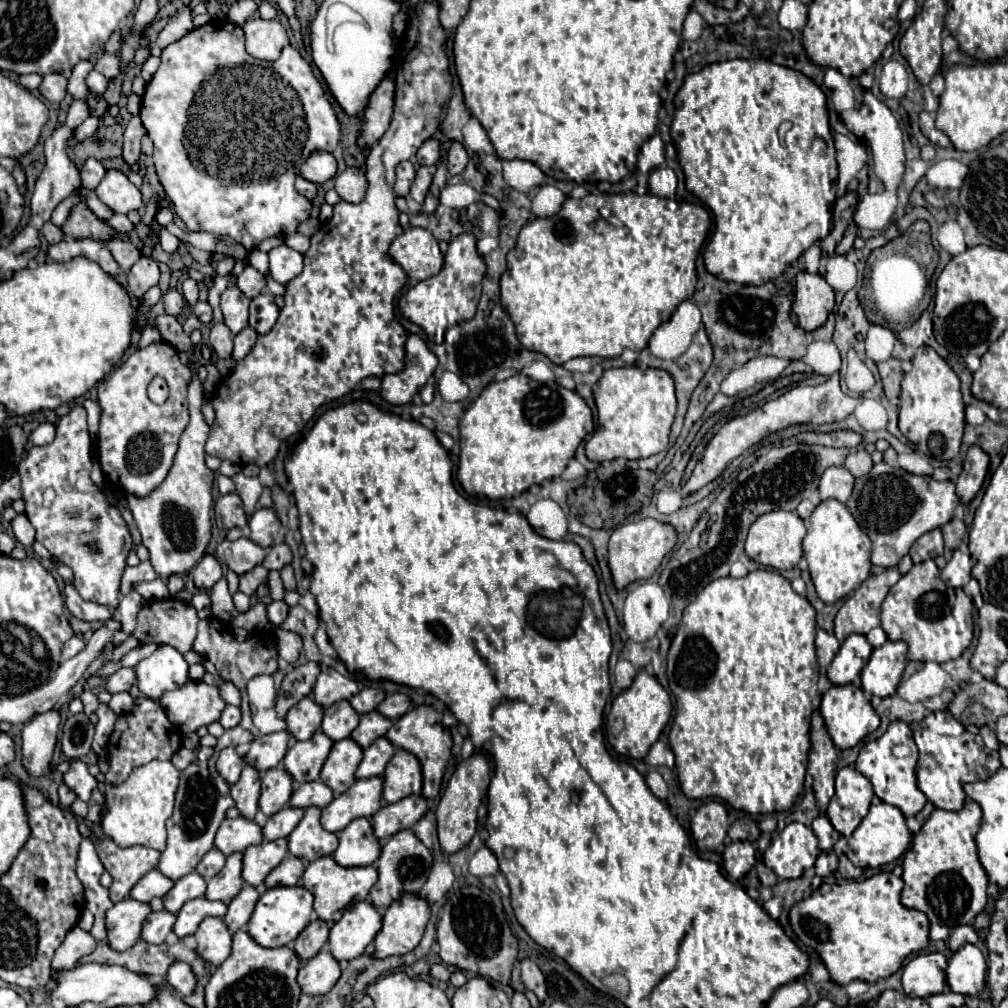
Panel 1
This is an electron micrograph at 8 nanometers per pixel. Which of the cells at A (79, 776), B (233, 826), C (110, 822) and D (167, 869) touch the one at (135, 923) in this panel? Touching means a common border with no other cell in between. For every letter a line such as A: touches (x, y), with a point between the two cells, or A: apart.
A: apart
B: apart
C: apart
D: apart

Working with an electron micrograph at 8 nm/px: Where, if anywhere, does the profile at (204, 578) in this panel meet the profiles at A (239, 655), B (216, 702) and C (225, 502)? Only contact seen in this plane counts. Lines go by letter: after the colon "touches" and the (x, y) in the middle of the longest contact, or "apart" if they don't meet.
A: apart
B: apart
C: apart

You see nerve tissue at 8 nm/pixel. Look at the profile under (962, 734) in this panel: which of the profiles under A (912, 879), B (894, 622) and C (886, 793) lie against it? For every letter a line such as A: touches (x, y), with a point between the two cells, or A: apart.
A: touches (952, 810)
B: apart
C: touches (917, 749)

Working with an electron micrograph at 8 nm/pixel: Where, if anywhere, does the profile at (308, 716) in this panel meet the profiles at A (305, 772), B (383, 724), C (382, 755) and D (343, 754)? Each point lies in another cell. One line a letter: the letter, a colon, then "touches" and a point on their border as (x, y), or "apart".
A: touches (305, 739)
B: apart
C: apart
D: apart

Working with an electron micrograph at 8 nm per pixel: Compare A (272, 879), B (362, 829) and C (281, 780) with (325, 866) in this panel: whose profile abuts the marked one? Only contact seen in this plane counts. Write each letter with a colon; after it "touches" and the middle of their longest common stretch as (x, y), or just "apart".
A: touches (303, 873)
B: touches (351, 866)
C: apart

